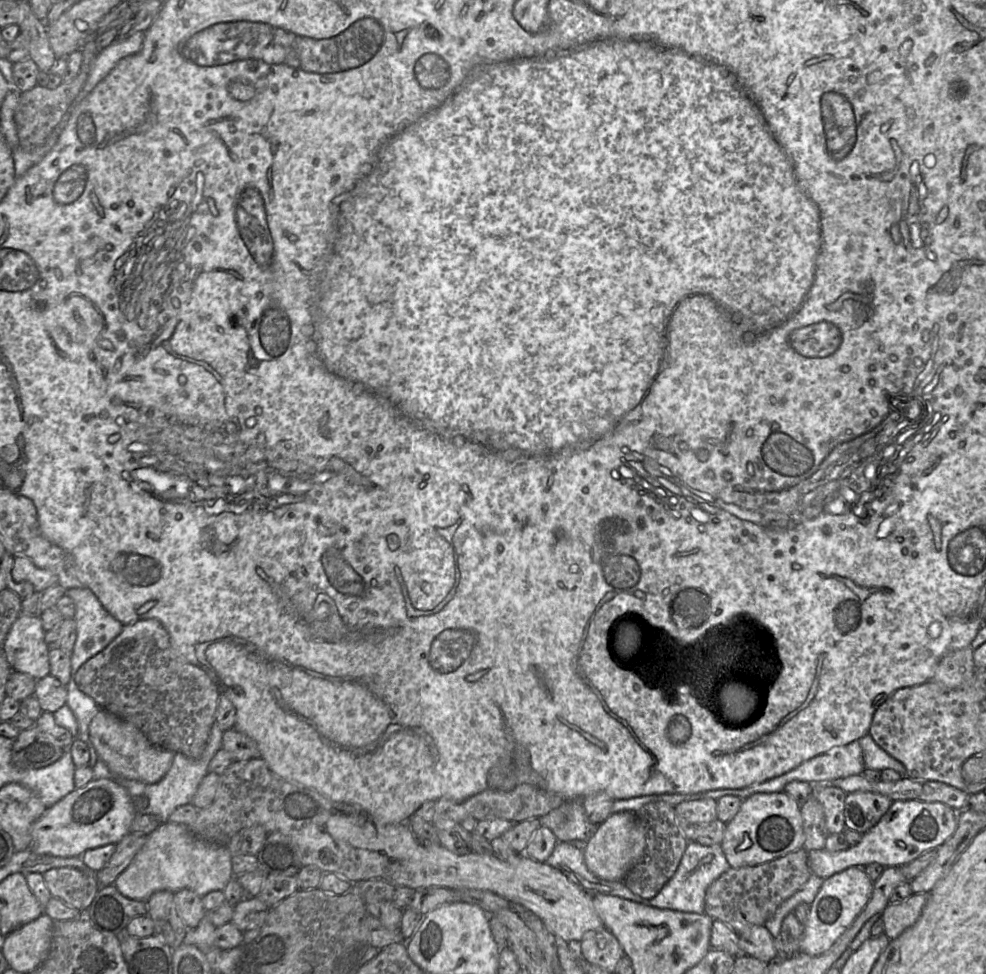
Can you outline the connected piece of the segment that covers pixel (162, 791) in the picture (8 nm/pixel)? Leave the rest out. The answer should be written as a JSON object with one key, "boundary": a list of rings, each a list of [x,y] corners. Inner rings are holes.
{"boundary":[[[215,721],[209,735],[209,739],[205,750],[199,758],[188,758],[182,753],[175,753],[173,763],[164,775],[164,777],[156,783],[146,783],[137,780],[124,778],[119,774],[112,772],[106,763],[98,756],[98,760],[93,767],[94,779],[107,778],[113,780],[117,784],[123,786],[128,791],[137,814],[153,814],[161,823],[169,821],[170,814],[179,806],[191,804],[191,801],[198,789],[203,778],[208,773],[208,765],[216,752],[222,748],[222,738],[224,731]],[[141,796],[149,799],[148,806],[143,809]]]}

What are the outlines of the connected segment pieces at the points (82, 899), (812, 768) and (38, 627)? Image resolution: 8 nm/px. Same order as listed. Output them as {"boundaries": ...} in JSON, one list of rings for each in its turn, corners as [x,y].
{"boundaries":[[[[74,867],[51,868],[43,877],[53,897],[81,911],[91,905],[100,888],[95,877]]],[[[853,741],[845,746],[834,747],[826,753],[815,756],[814,758],[802,763],[795,769],[765,782],[754,784],[742,789],[725,789],[733,796],[738,796],[743,800],[756,793],[782,792],[785,786],[792,781],[803,781],[811,784],[831,784],[835,781],[853,775],[863,775],[866,770],[863,750],[859,741]]],[[[19,615],[8,632],[3,649],[12,670],[39,680],[50,674],[45,630],[37,616]]]]}

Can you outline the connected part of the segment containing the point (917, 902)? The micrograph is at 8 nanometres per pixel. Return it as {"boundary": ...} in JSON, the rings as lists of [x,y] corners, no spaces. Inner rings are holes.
{"boundary":[[[928,893],[913,894],[904,902],[891,903],[882,912],[885,934],[890,941],[915,924],[928,901]]]}

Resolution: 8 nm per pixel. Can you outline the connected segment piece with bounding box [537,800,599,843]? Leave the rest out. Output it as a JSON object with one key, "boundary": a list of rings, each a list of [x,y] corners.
{"boundary":[[[581,800],[564,803],[537,819],[552,830],[558,841],[568,843],[589,841],[599,826],[589,821]]]}

